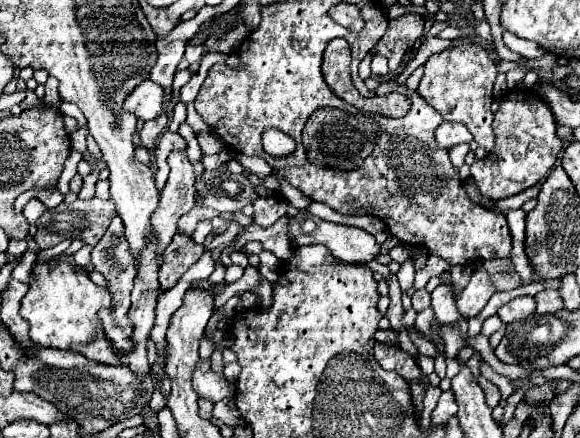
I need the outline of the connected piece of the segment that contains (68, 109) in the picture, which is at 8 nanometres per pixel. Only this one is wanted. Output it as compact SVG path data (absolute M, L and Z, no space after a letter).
M62 102L59 110L63 114L74 117L77 120L78 128L81 128L87 123L83 113L80 111L77 105L74 105L73 103Z

